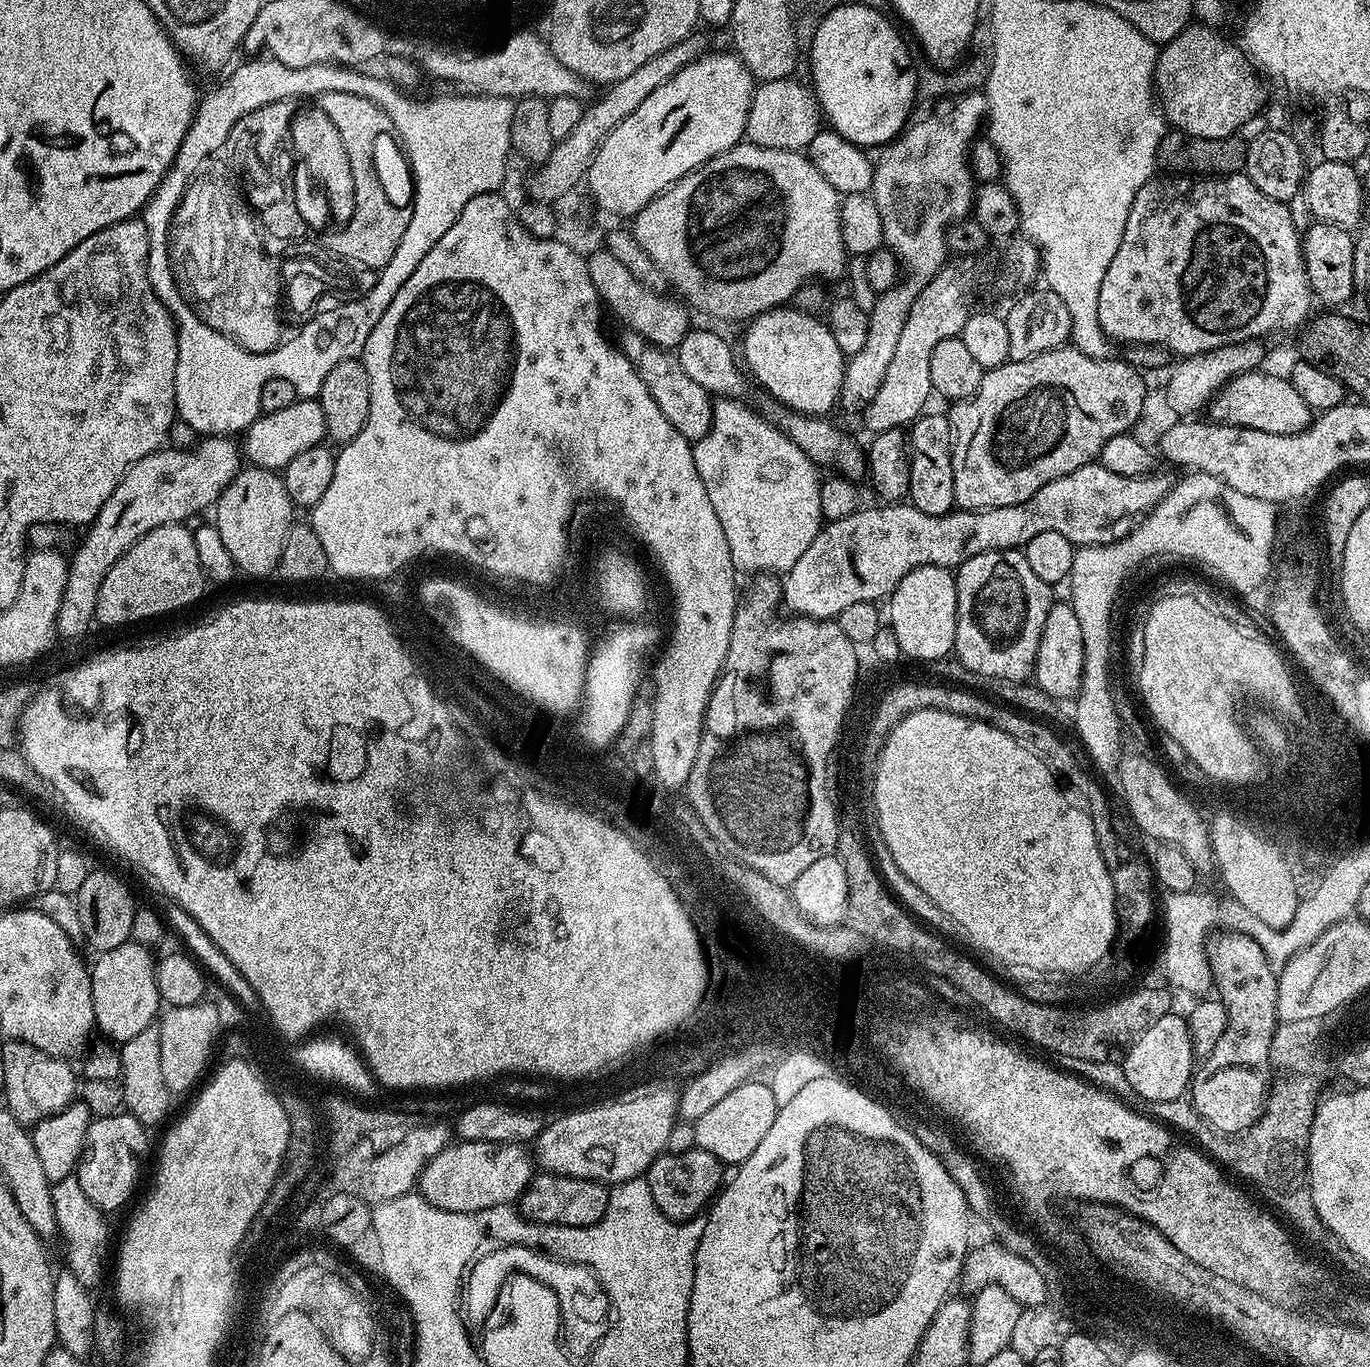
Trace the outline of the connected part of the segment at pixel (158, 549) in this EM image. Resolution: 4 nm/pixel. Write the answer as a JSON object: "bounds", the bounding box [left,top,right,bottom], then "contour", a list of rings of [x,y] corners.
{"bounds":[95,523,206,624],"contour":[[[183,523],[150,530],[112,566],[98,590],[95,619],[104,624],[132,624],[151,616],[164,616],[192,604],[204,592],[206,577],[198,562],[193,529]]]}

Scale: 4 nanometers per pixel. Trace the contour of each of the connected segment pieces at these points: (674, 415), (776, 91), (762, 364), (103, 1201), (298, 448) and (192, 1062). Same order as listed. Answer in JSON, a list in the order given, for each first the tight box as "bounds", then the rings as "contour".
[{"bounds":[618,331,713,442],"contour":[[[621,331],[618,347],[622,355],[634,366],[638,378],[646,382],[646,390],[650,390],[650,398],[658,402],[658,410],[662,410],[666,422],[682,434],[690,442],[695,442],[710,430],[712,425],[713,397],[698,382],[693,382],[682,370],[682,362],[678,362],[675,351],[666,348],[655,348],[654,345],[644,341],[637,332]]]},{"bounds":[744,78,822,152],"contour":[[[789,78],[765,80],[755,85],[744,127],[747,143],[787,152],[807,150],[810,142],[814,142],[814,134],[822,130],[822,113],[813,89],[804,84]]]},{"bounds":[744,306,846,417],"contour":[[[794,306],[771,308],[768,312],[758,314],[747,321],[744,332],[744,360],[748,363],[747,371],[756,378],[757,382],[769,392],[775,403],[801,412],[807,416],[827,417],[828,411],[837,407],[840,399],[840,388],[844,385],[844,370],[846,355],[835,342],[834,334],[829,325],[820,316],[811,316],[799,312]]]},{"bounds":[76,1110,149,1214],"contour":[[[121,1110],[110,1116],[97,1116],[86,1130],[86,1142],[76,1165],[76,1181],[86,1190],[86,1198],[94,1202],[101,1212],[113,1214],[136,1192],[140,1180],[140,1167],[148,1152],[149,1129],[142,1122]]]},{"bounds":[242,398,326,470],"contour":[[[297,398],[286,410],[261,414],[242,436],[242,456],[251,467],[283,470],[302,450],[317,447],[326,436],[326,418],[316,398]]]},{"bounds":[159,1002,221,1094],"contour":[[[201,1002],[194,1006],[178,1006],[177,1008],[168,1006],[163,1009],[162,1015],[159,1017],[162,1078],[166,1078],[168,1091],[173,1094],[188,1092],[192,1087],[195,1089],[201,1083],[200,1075],[204,1071],[206,1071],[205,1073],[209,1071],[208,1059],[212,1056],[212,1047],[215,1044],[217,1047],[221,1032],[220,1012],[214,1005],[208,1003]]]}]

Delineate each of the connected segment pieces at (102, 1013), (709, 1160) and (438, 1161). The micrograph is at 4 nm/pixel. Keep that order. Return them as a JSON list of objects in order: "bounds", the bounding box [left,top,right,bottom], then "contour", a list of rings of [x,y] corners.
[{"bounds":[91,942,162,1042],"contour":[[[129,942],[99,953],[95,957],[96,965],[91,965],[96,1028],[104,1031],[109,1041],[123,1042],[134,1038],[134,1034],[142,1034],[142,1030],[153,1027],[161,1011],[162,1001],[156,985],[157,961],[148,952],[151,951],[145,945]]]},{"bounds":[646,1147,725,1221],"contour":[[[694,1147],[682,1154],[665,1151],[650,1165],[646,1179],[658,1210],[662,1210],[666,1218],[678,1221],[691,1220],[699,1217],[719,1193],[725,1179],[723,1171],[725,1172],[725,1169],[720,1160],[714,1158],[714,1154]]]},{"bounds":[418,1141,534,1213],"contour":[[[459,1141],[450,1144],[421,1167],[418,1174],[419,1195],[436,1208],[450,1213],[472,1213],[498,1205],[511,1205],[519,1199],[534,1175],[534,1160],[526,1151],[523,1145],[512,1143]]]}]

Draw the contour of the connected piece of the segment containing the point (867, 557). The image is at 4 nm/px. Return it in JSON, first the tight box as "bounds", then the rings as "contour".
{"bounds":[782,462,1173,620],"contour":[[[1098,462],[1078,466],[1078,470],[1070,470],[1070,474],[1062,474],[1062,478],[1054,478],[1054,482],[1046,482],[1038,494],[1026,498],[1026,502],[1014,506],[998,506],[979,510],[953,510],[944,516],[927,516],[922,514],[911,502],[888,502],[884,508],[861,507],[846,518],[829,520],[821,527],[819,534],[810,542],[806,554],[790,566],[790,570],[782,576],[782,604],[789,613],[798,616],[810,616],[814,620],[830,620],[839,617],[846,606],[854,602],[883,601],[891,597],[892,591],[910,574],[910,570],[918,570],[922,566],[938,566],[955,570],[970,558],[987,552],[1005,552],[1008,548],[1023,549],[1030,538],[1047,532],[1062,534],[1074,546],[1089,548],[1095,544],[1104,544],[1104,526],[1114,518],[1128,514],[1139,514],[1141,518],[1148,515],[1166,494],[1172,491],[1173,477],[1166,473],[1153,471],[1147,476],[1123,476],[1114,474],[1114,470],[1106,470]]]}

